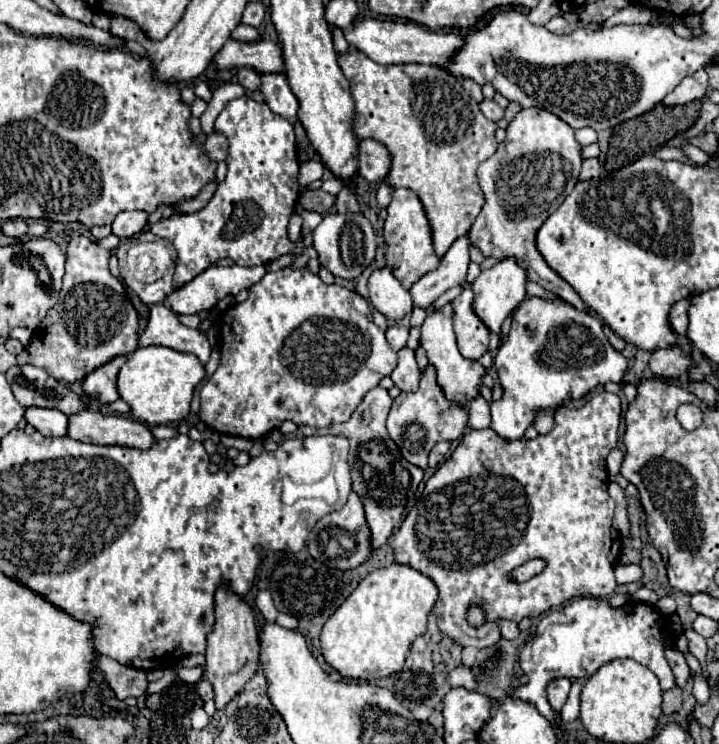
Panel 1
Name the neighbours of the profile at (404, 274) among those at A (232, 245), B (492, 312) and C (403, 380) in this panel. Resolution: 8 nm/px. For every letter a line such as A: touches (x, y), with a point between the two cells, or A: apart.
A: apart
B: apart
C: apart

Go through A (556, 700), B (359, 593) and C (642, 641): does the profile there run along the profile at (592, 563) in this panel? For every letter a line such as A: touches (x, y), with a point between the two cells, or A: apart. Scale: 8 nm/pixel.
A: apart
B: touches (424, 575)
C: touches (574, 598)

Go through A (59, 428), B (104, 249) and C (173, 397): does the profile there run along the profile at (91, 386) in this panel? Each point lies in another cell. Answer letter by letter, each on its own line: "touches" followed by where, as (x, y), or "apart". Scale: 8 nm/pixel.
A: apart
B: touches (102, 364)
C: touches (117, 377)

